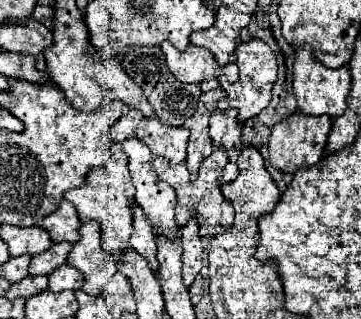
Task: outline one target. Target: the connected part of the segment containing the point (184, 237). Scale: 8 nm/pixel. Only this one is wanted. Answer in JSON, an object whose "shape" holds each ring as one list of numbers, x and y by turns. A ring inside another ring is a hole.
{"shape":[[189,220,187,226,181,228,181,246,183,246,183,284,185,288,191,288,195,276,201,270,203,260,199,226,195,224,195,220]]}

